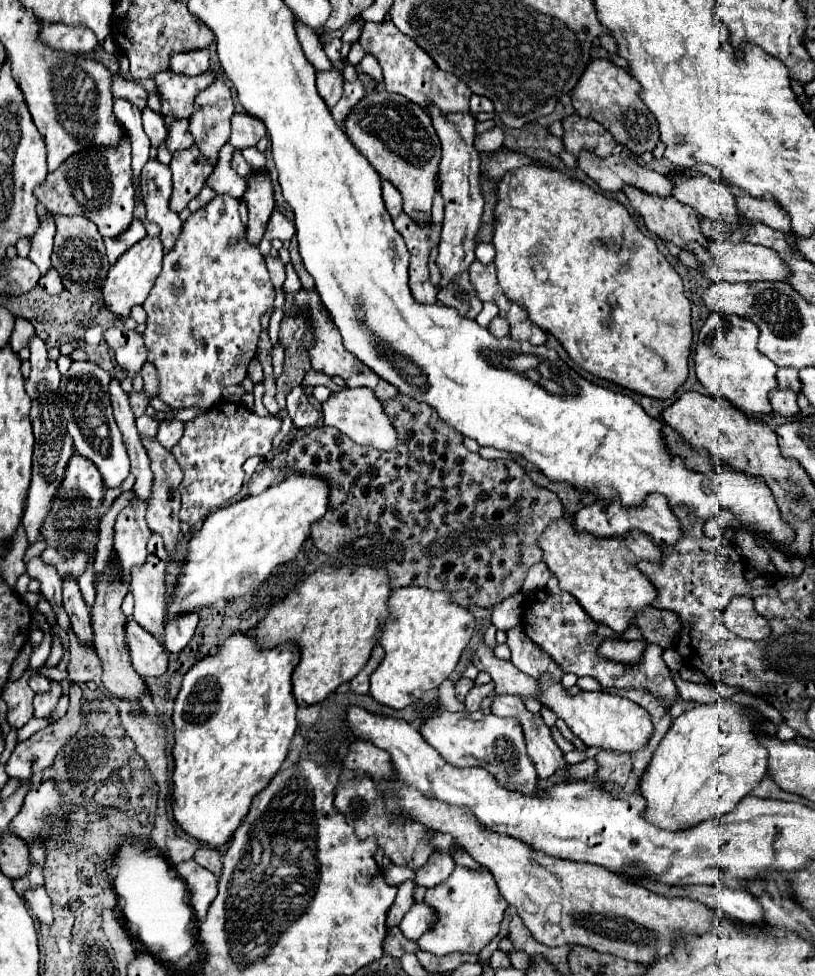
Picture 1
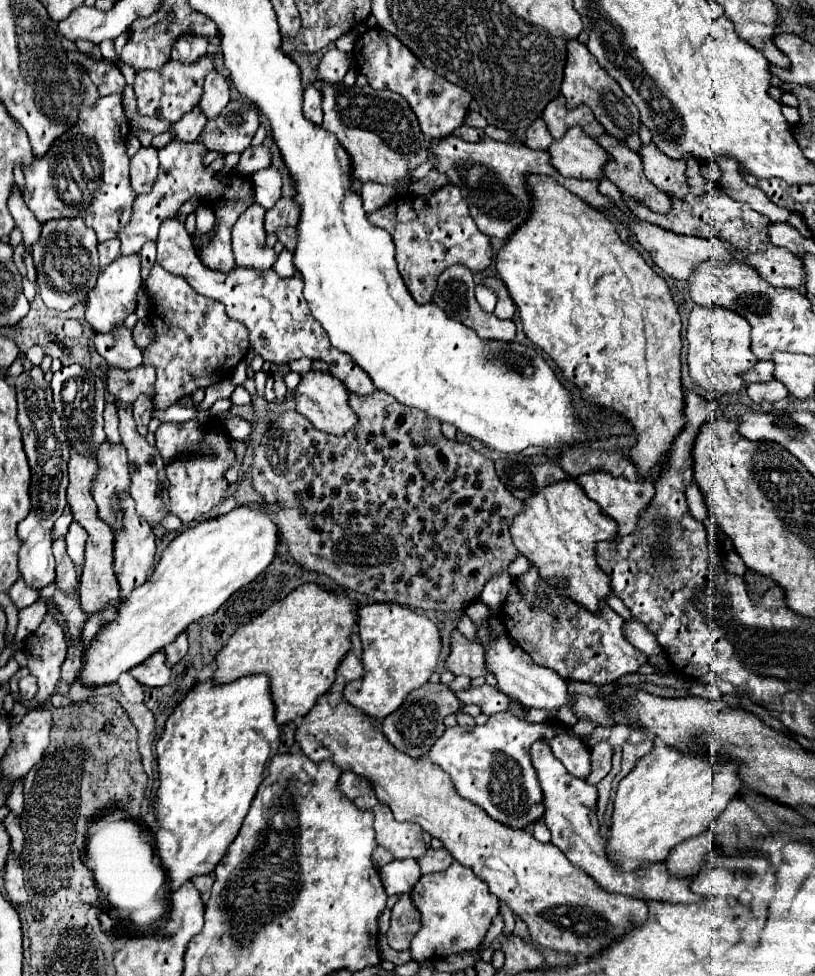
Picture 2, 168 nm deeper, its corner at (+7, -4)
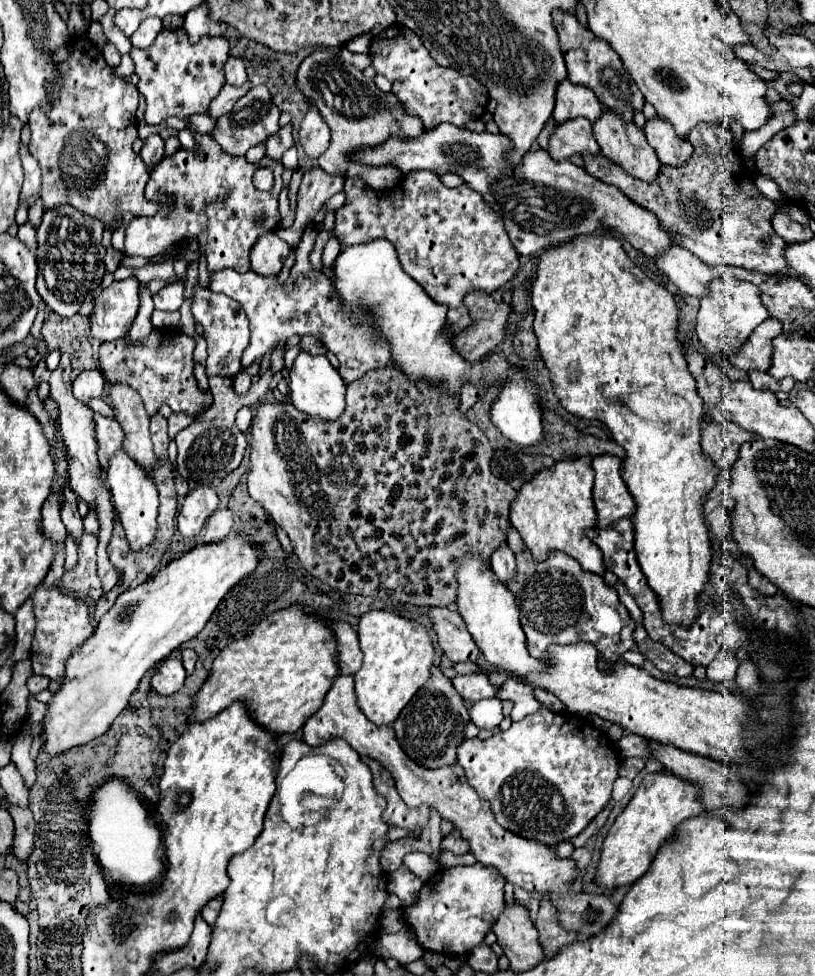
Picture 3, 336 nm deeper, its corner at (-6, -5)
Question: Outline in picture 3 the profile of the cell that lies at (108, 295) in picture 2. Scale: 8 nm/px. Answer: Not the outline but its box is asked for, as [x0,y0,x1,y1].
[91,276,139,342]

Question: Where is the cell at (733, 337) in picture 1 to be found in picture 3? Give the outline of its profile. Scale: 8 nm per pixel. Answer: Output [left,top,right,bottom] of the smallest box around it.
[697,280,769,356]

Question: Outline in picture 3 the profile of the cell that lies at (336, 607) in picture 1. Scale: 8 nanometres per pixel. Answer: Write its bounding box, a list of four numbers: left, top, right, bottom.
[193,608,339,734]

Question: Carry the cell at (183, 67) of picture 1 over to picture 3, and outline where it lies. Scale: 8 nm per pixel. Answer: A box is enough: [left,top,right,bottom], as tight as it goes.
[183,6,225,42]

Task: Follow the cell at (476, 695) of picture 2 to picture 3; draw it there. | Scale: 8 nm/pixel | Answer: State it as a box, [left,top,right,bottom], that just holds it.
[453,674,499,704]

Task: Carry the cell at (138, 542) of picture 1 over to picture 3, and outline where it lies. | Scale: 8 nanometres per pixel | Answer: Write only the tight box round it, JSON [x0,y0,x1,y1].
[93,414,123,470]

